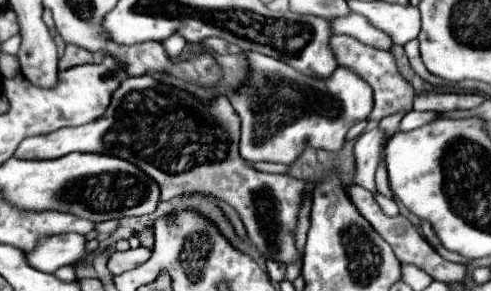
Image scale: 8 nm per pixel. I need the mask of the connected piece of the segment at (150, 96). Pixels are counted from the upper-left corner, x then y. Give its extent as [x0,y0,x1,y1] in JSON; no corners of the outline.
[16,75,316,265]

